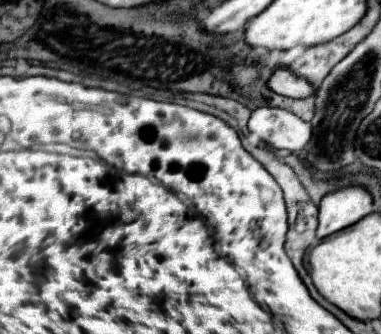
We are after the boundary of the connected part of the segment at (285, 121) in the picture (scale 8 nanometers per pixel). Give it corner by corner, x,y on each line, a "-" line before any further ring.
260,107
252,111
250,133
258,135
272,149
302,151
312,139
312,125
284,109

